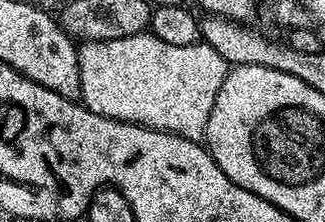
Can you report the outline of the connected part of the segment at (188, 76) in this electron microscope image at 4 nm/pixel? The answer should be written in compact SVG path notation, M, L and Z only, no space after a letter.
M144 33L113 41L83 41L77 50L81 69L81 102L93 113L120 119L123 123L138 123L140 127L169 131L185 139L199 141L206 136L213 101L217 101L217 93L229 70L217 49L202 41L193 45L169 45L156 35Z

